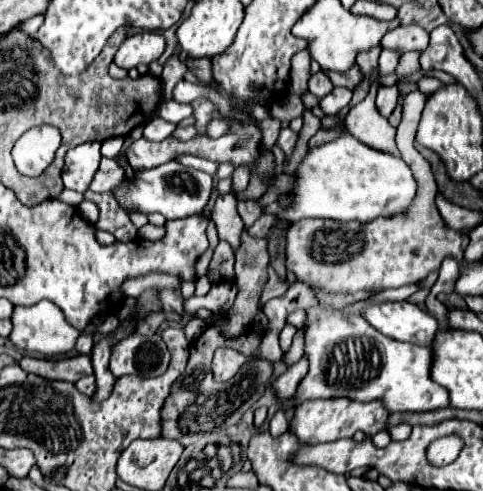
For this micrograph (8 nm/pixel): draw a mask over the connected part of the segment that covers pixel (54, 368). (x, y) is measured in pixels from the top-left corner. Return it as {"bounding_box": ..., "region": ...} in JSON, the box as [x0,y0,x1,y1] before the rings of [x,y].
{"bounding_box":[19,355,93,381],"region":[[[25,355],[19,365],[27,373],[35,373],[39,377],[47,379],[57,379],[57,381],[79,381],[81,377],[93,375],[91,369],[91,357],[89,355],[75,355],[75,357],[65,357],[65,359],[35,359]]]}

